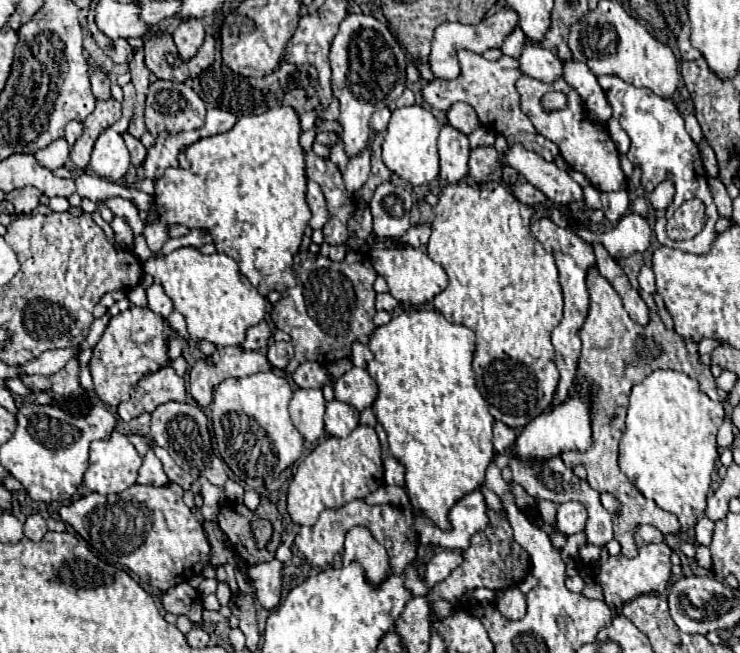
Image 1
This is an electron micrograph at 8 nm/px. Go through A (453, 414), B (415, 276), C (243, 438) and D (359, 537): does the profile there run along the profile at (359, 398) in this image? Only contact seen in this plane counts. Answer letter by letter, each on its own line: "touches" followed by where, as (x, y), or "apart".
A: touches (376, 385)
B: apart
C: apart
D: apart

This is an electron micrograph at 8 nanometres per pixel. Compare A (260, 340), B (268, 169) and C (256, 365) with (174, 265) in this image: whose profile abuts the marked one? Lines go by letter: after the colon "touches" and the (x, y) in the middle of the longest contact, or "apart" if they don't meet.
A: touches (249, 327)
B: touches (242, 273)
C: touches (228, 345)

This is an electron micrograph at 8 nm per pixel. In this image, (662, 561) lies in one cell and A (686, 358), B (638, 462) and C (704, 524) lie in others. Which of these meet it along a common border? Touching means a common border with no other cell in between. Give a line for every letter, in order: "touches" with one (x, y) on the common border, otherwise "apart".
A: touches (631, 557)
B: apart
C: apart

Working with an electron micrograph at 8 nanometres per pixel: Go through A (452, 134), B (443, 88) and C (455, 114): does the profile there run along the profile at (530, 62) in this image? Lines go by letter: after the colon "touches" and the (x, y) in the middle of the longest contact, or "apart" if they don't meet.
A: apart
B: touches (519, 67)
C: apart

